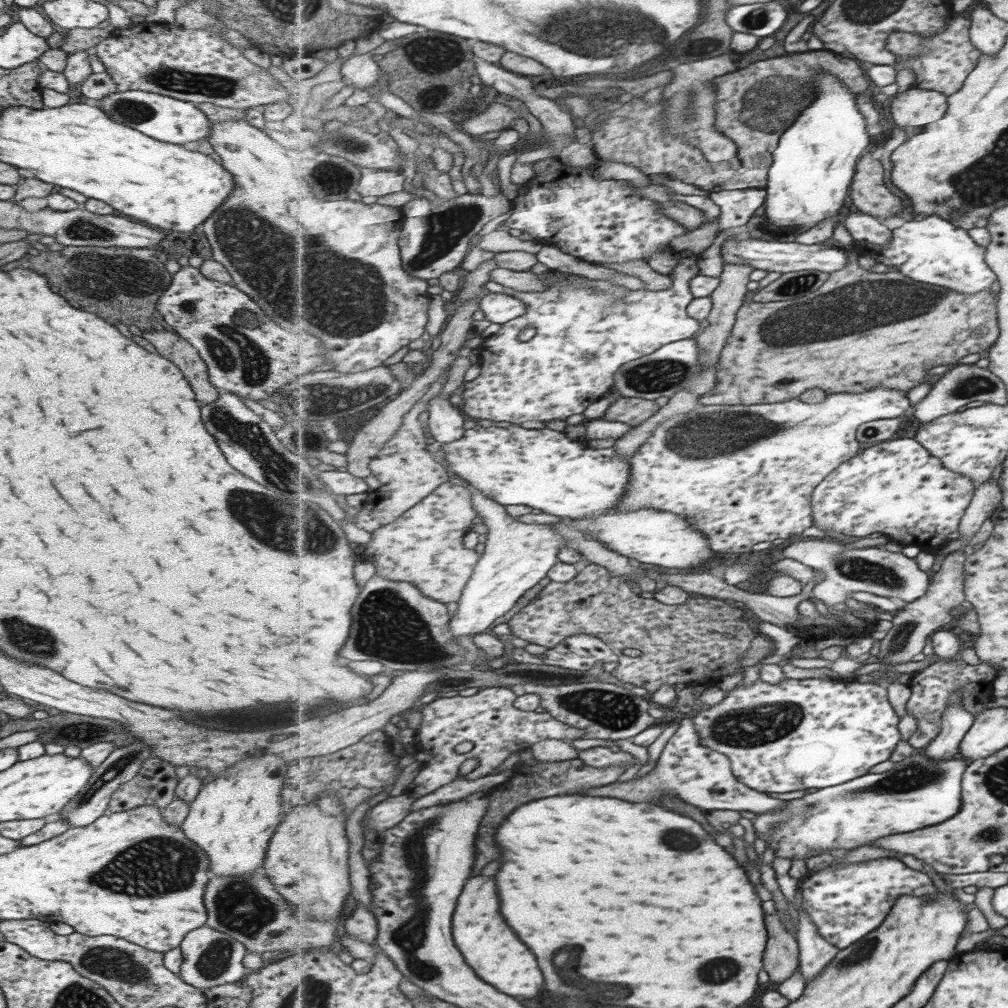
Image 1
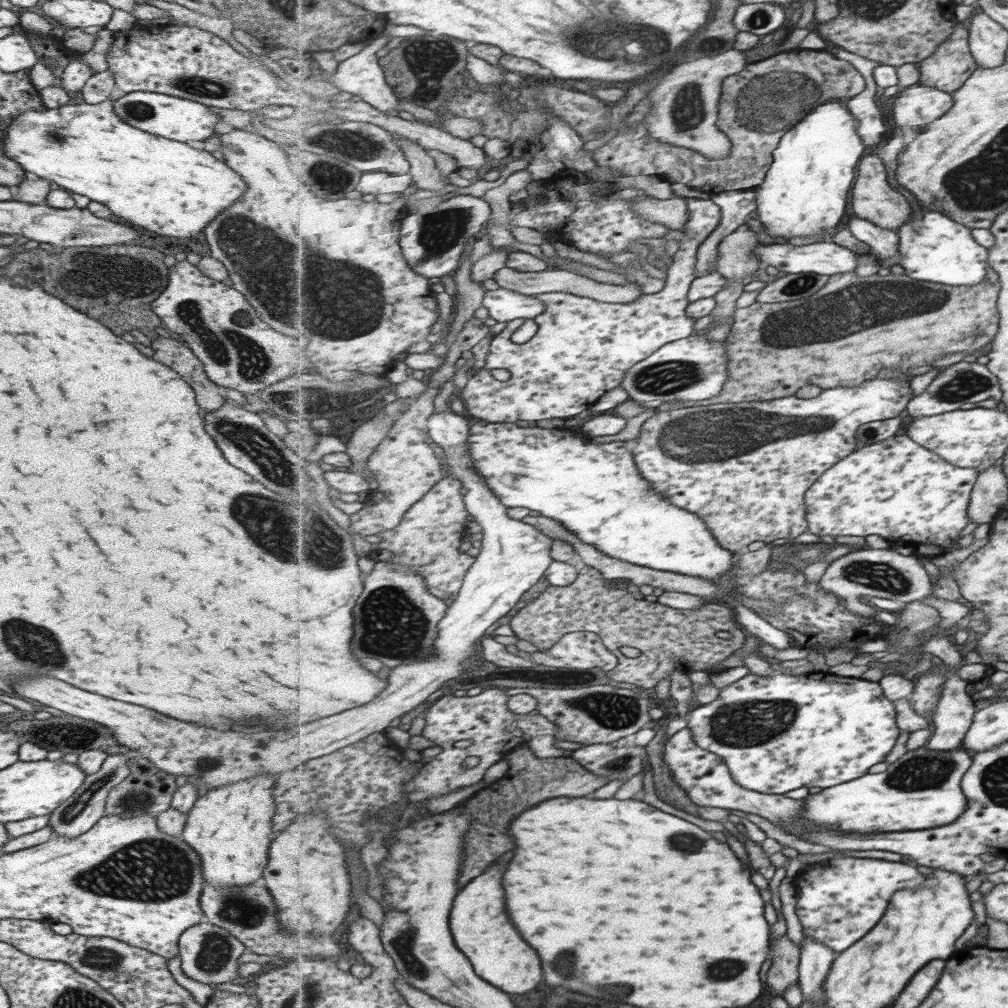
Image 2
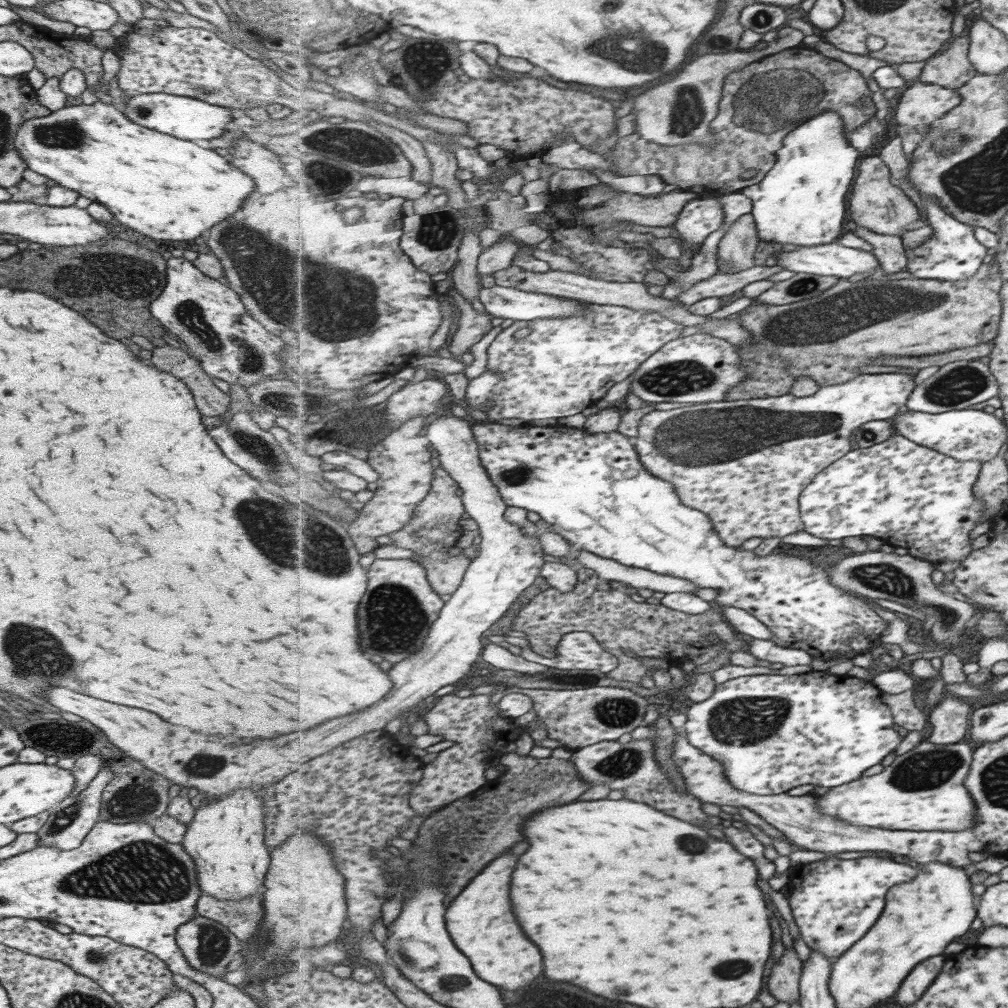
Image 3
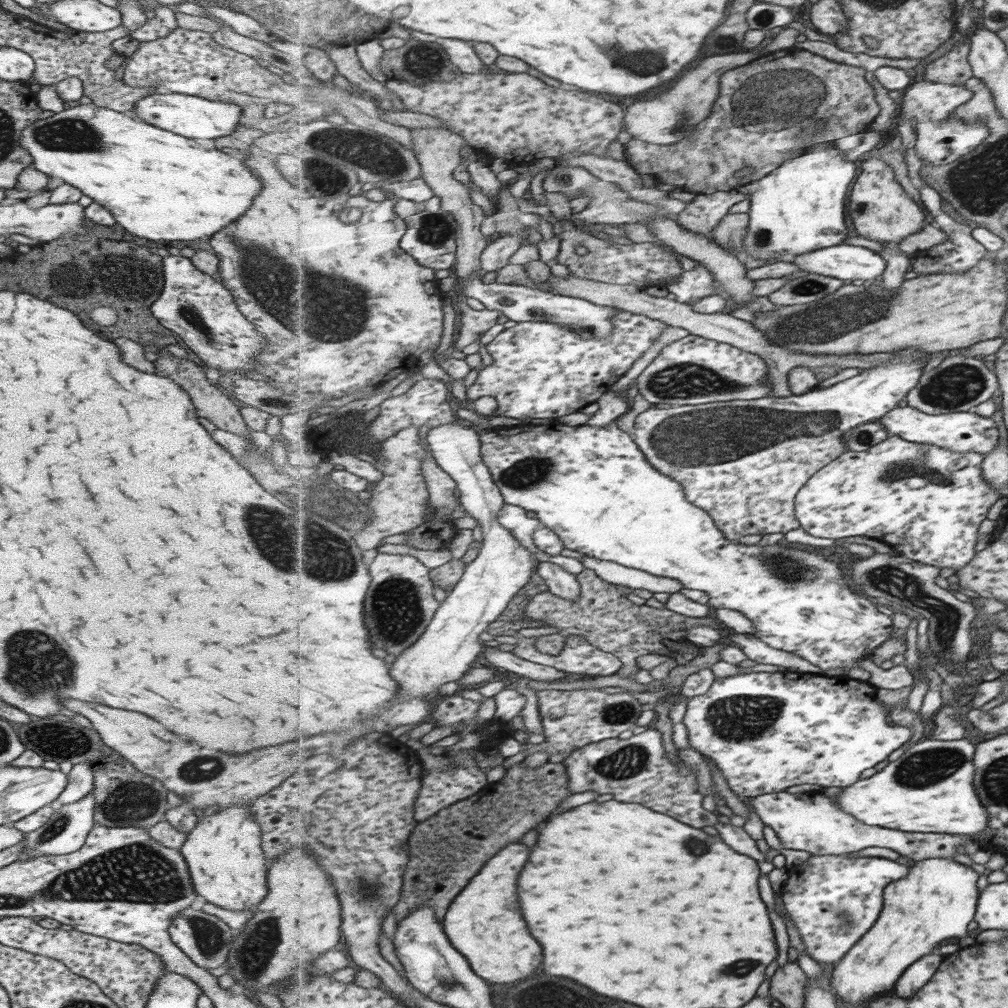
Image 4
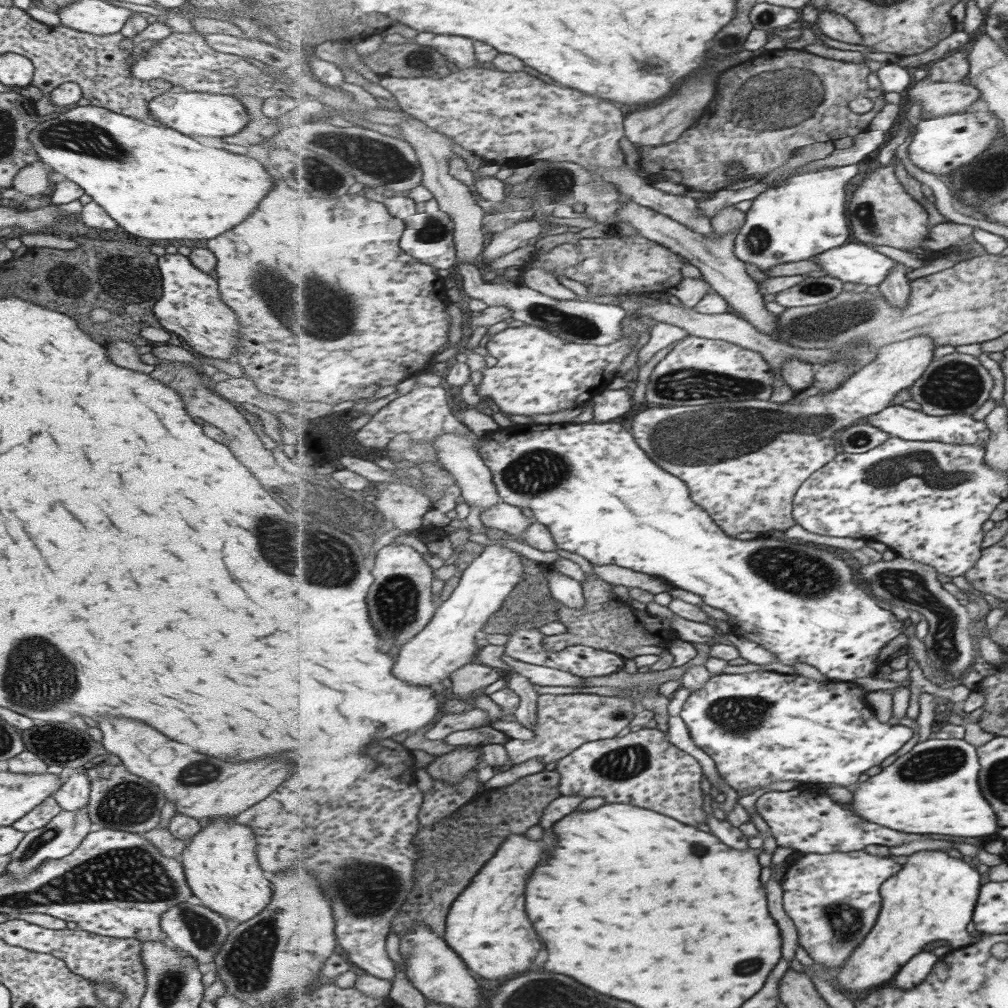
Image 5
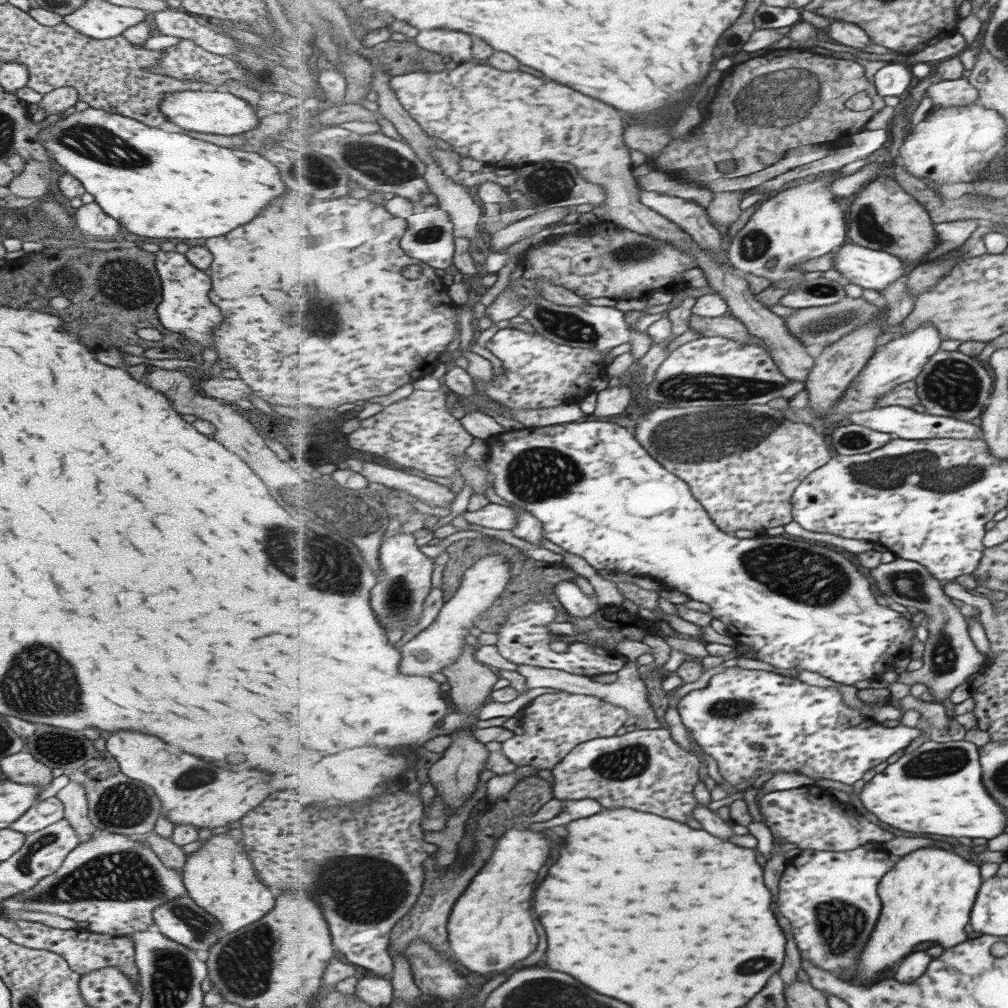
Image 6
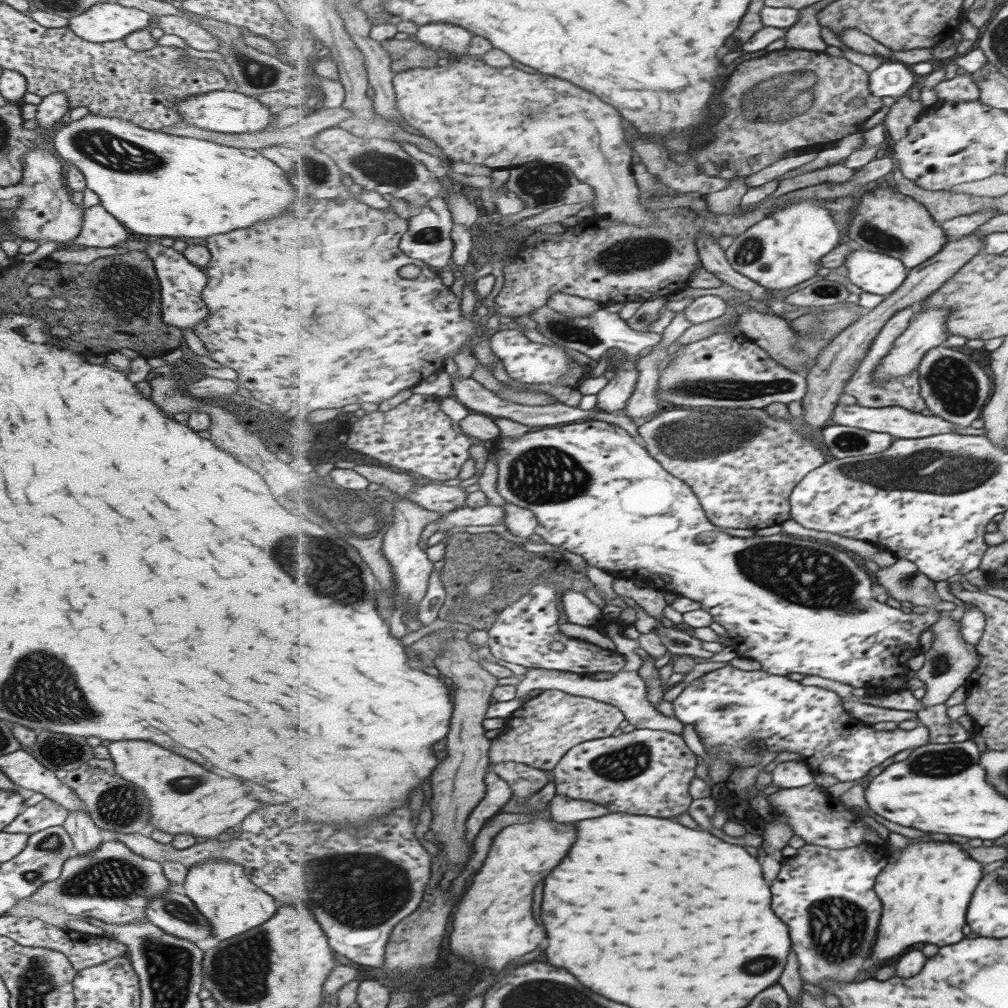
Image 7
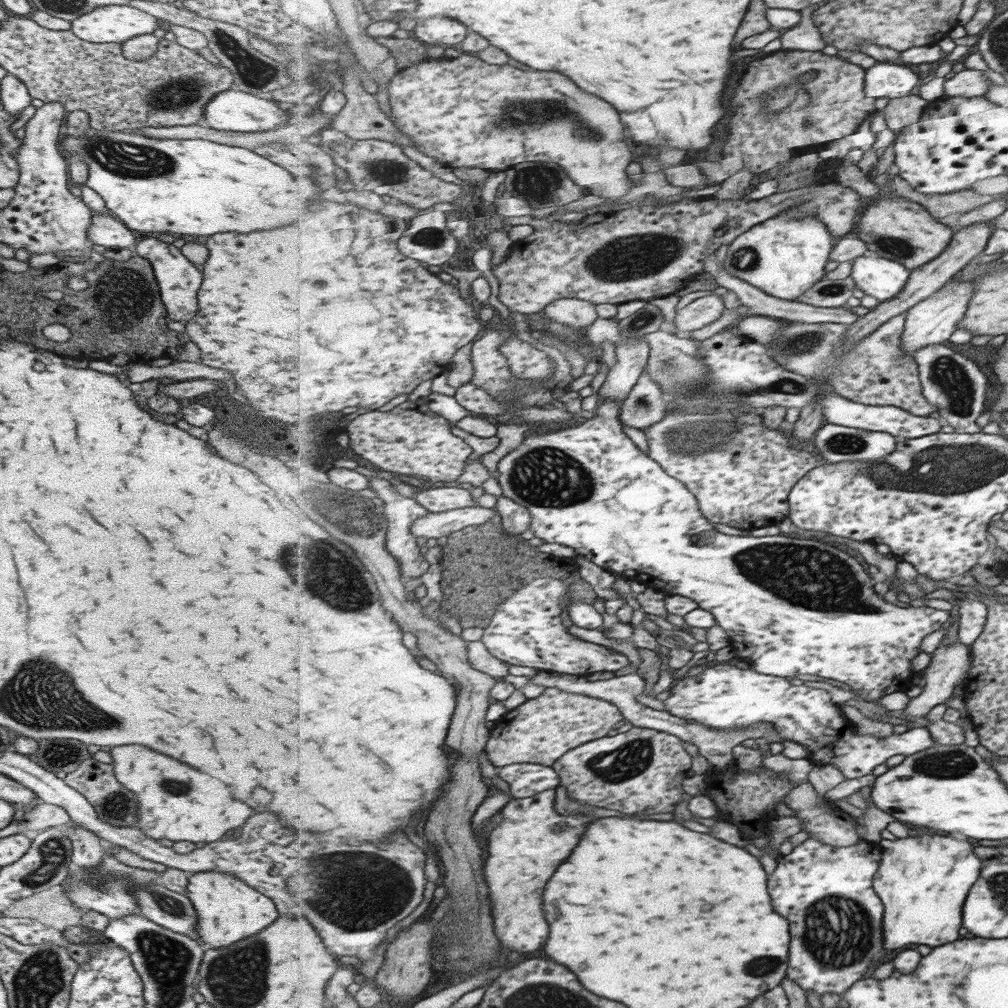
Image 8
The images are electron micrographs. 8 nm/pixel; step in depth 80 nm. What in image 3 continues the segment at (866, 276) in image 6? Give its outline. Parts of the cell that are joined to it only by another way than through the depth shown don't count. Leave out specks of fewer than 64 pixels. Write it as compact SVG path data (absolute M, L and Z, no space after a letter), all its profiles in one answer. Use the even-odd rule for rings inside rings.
M836 242L796 248L794 251L779 253L777 258L777 263L791 272L838 276L840 279L881 267L880 260L872 251L849 248Z

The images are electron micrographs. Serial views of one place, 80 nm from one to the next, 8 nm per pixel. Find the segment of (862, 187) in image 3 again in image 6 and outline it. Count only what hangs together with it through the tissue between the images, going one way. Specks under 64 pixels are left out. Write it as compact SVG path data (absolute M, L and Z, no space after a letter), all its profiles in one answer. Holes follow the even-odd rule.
M886 175L869 181L856 194L850 205L850 237L853 243L876 251L885 251L908 261L928 259L928 254L939 244L938 231L930 211L914 195L909 194L902 184Z

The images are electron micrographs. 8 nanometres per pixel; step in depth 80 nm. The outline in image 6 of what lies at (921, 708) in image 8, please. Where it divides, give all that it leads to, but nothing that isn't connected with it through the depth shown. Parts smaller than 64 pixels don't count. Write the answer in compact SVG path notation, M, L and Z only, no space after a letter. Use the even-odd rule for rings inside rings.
M897 557L889 564L881 564L879 568L871 570L871 576L877 580L879 590L887 596L903 596L893 598L895 602L905 602L905 606L912 610L919 610L926 616L929 637L923 650L923 666L914 672L899 674L898 681L903 684L924 684L929 688L935 702L949 698L949 694L965 682L967 676L978 673L979 666L985 661L984 655L971 644L967 634L967 622L959 612L959 606L943 592L943 586L938 578L920 562Z

